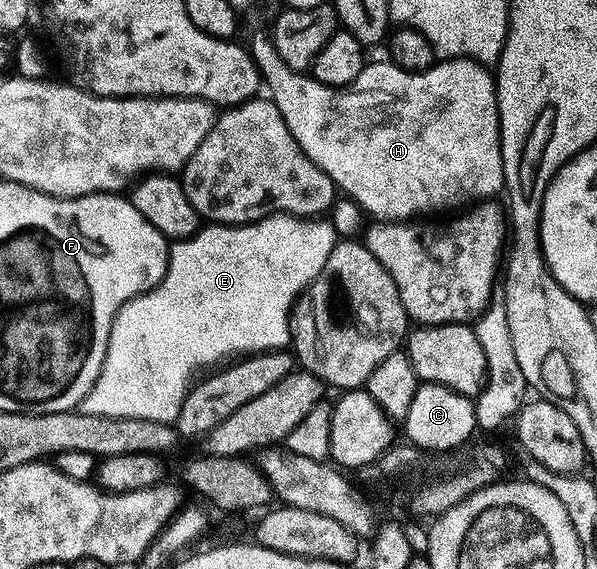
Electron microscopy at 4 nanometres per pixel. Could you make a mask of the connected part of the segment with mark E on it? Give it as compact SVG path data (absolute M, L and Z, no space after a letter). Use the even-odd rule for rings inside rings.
M281 214L273 218L265 218L261 222L255 222L251 226L216 226L214 224L204 225L203 229L199 231L199 233L195 234L189 240L185 240L184 242L176 242L171 246L171 263L169 264L169 268L167 269L167 275L165 276L165 280L158 286L155 290L150 290L148 294L143 294L139 298L133 299L131 302L125 303L122 308L119 310L118 316L115 318L115 323L113 324L113 328L111 329L111 335L108 338L108 342L106 344L106 349L111 352L111 370L102 370L101 376L98 378L98 384L103 384L103 382L109 382L109 405L112 417L114 418L140 418L141 420L149 420L150 422L166 422L168 424L175 424L179 421L179 413L181 412L181 408L183 407L183 401L187 398L189 393L189 387L192 385L191 378L195 374L195 370L203 370L206 366L213 366L217 362L221 361L222 358L227 358L230 354L239 354L235 356L243 356L246 354L259 355L262 352L283 352L288 349L287 345L291 342L291 309L295 306L295 301L299 298L299 293L310 291L311 286L317 280L317 276L321 276L321 268L325 268L325 264L329 264L329 256L333 256L333 248L337 243L341 241L341 238L338 234L335 233L335 229L332 226L332 223L327 220L308 220L305 218L297 218L290 214ZM279 228L291 228L291 230L295 230L295 232L299 232L299 236L297 238L293 238L293 240L289 240L287 242L287 246L285 246L285 242L283 242L283 234L281 234L281 230Z

